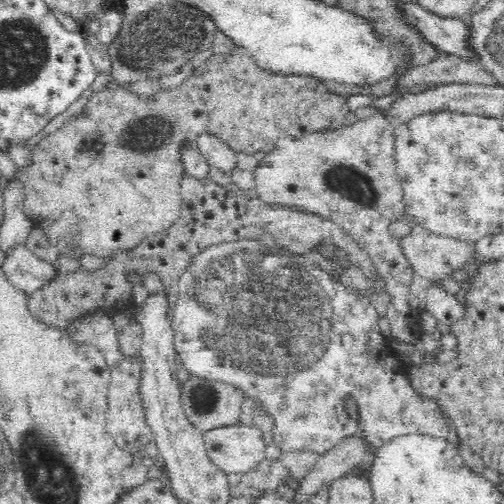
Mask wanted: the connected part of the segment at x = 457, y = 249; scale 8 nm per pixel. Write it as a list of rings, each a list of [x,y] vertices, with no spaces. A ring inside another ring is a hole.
[[[416,225],[408,234],[399,238],[399,245],[404,258],[410,265],[413,274],[418,274],[429,280],[441,280],[448,278],[448,274],[454,269],[462,268],[475,254],[474,243],[466,244],[454,238],[446,238],[442,235],[433,235],[429,230]]]

